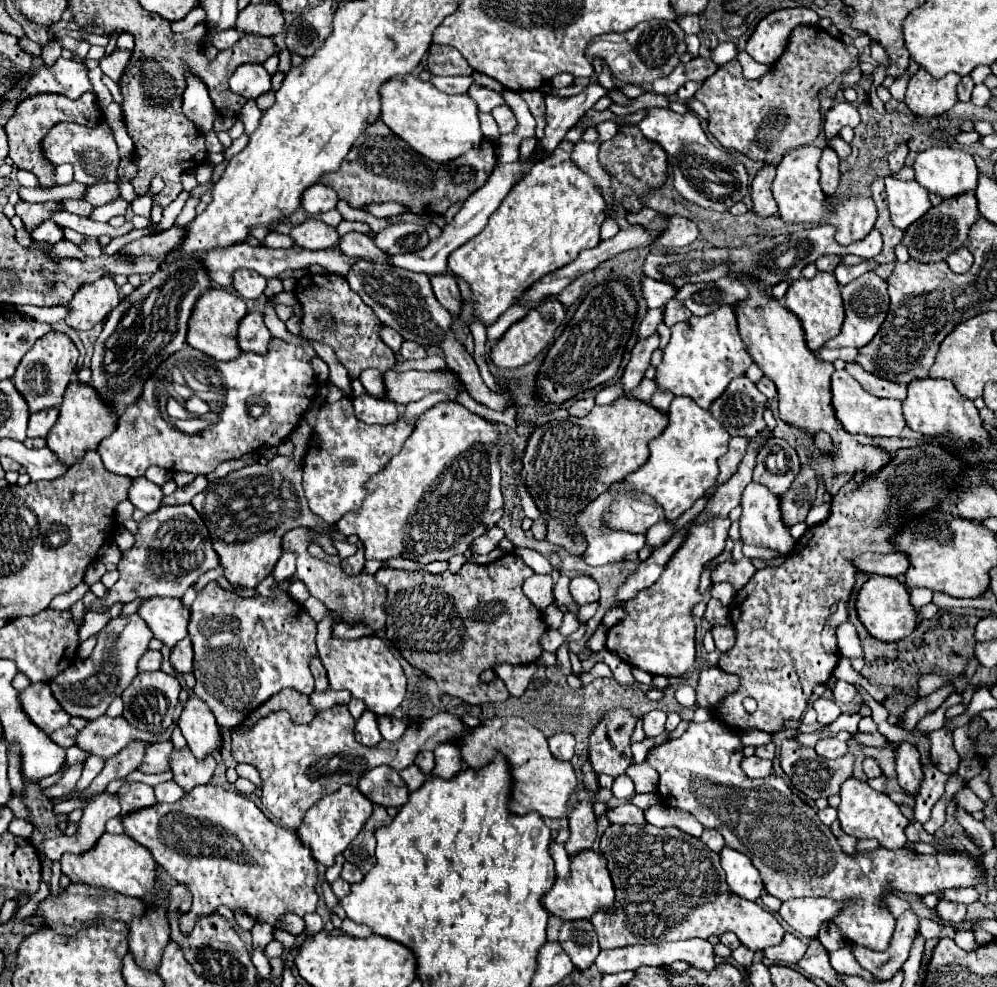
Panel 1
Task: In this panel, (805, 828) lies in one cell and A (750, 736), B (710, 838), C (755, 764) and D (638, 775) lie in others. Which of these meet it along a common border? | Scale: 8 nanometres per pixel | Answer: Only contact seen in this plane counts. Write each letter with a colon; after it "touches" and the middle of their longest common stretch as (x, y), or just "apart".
A: touches (741, 739)
B: touches (719, 833)
C: touches (748, 775)
D: touches (657, 773)

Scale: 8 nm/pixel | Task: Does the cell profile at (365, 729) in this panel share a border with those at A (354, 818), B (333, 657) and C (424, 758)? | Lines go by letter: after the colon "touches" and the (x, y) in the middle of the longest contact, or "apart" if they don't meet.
A: apart
B: touches (372, 711)
C: apart

